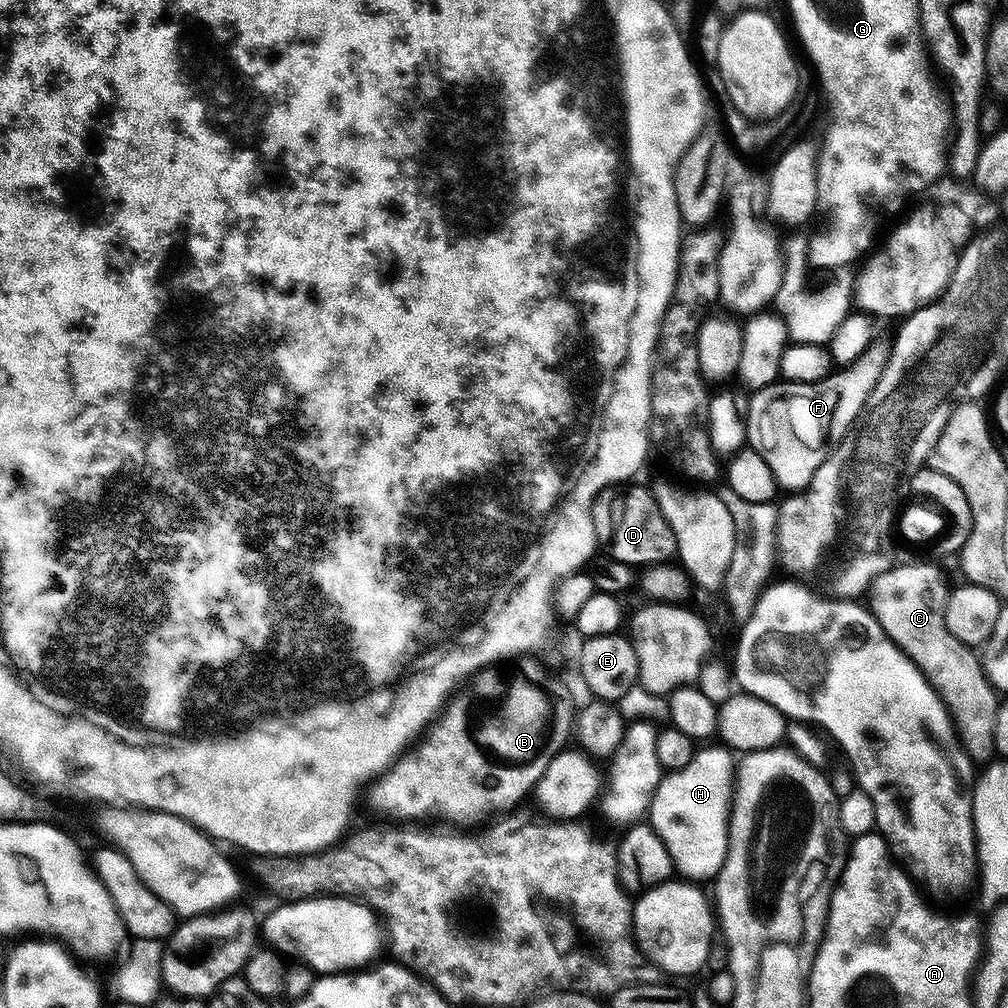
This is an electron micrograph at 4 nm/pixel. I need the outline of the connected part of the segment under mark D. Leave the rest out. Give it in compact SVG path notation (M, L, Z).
M625 482L604 488L592 503L592 517L597 545L618 562L651 566L671 561L676 556L674 530L670 530L658 502L647 487L639 488L636 482Z

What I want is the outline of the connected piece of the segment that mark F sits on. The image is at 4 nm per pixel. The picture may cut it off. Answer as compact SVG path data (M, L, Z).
M876 338L869 348L858 354L854 363L843 365L820 380L809 384L784 380L757 388L749 395L752 397L746 400L744 413L747 447L766 458L766 466L770 466L781 489L803 490L808 487L810 478L814 478L814 470L818 470L828 457L830 445L848 433L862 406L866 406L866 398L870 398L878 378L882 378L889 351L889 341Z

